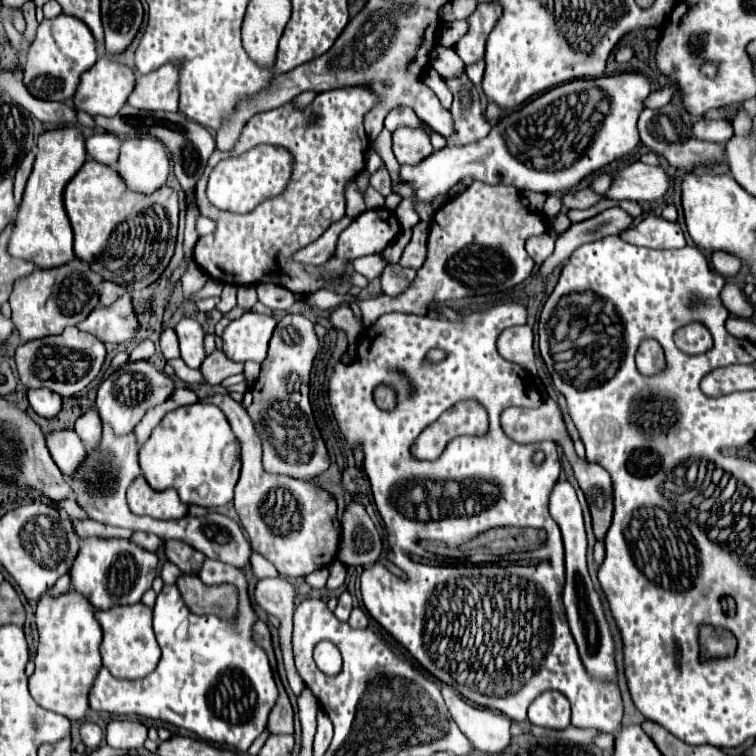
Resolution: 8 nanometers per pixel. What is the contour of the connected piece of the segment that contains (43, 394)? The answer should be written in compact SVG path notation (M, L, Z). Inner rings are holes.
M44 387L42 389L30 389L28 391L28 401L30 401L30 407L46 419L56 417L60 407L62 407L62 397L56 395L54 391L44 389Z

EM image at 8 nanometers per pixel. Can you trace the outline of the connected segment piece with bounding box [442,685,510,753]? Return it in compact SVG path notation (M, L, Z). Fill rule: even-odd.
M450 685L442 687L442 697L452 719L476 749L484 753L500 753L508 747L510 719L506 715L466 703Z

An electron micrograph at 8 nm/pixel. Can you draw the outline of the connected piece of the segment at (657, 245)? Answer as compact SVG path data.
M662 217L642 219L638 225L622 233L622 239L626 239L632 245L650 247L650 249L680 249L686 245L680 225L670 223Z

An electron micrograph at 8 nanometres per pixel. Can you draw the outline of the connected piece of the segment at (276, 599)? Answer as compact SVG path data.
M274 577L274 579L260 579L254 591L254 601L270 615L280 619L282 631L280 631L280 645L284 653L284 665L286 665L286 675L292 691L296 695L302 693L304 681L296 673L294 659L292 659L292 613L296 607L296 587L284 579L284 577Z

